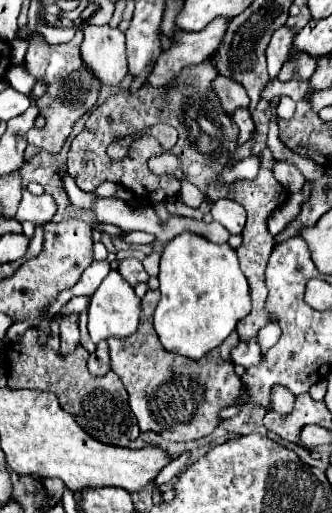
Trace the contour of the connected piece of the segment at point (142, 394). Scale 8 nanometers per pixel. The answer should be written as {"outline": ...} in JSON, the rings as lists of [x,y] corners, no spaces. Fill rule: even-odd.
{"outline":[[[148,291],[142,301],[140,301],[140,325],[136,329],[134,335],[128,337],[110,337],[108,345],[110,345],[110,363],[112,363],[112,371],[122,379],[130,399],[130,409],[138,419],[138,427],[140,431],[154,431],[158,433],[162,439],[166,441],[194,441],[200,439],[208,433],[212,433],[216,429],[218,421],[218,411],[224,407],[230,407],[236,397],[238,397],[238,389],[240,389],[240,377],[234,373],[234,363],[230,359],[230,351],[234,349],[234,345],[238,343],[238,333],[232,333],[226,343],[222,343],[222,347],[216,347],[210,355],[204,355],[198,361],[186,359],[182,355],[172,355],[166,349],[162,349],[162,345],[158,343],[158,335],[152,327],[152,315],[154,309],[158,305],[160,293],[158,291]]]}

